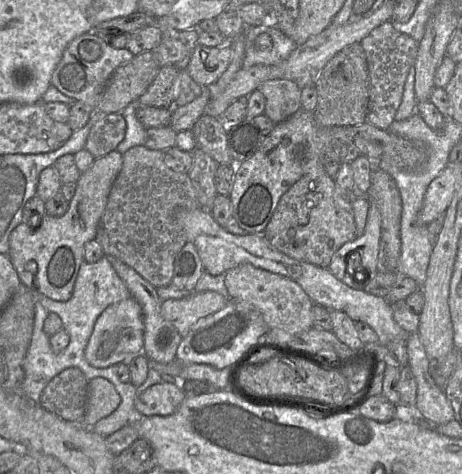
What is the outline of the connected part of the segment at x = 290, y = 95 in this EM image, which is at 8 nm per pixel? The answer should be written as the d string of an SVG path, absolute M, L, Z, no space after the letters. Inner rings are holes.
M267 80L258 87L258 90L263 93L266 100L264 114L275 124L286 120L302 109L302 88L292 80Z

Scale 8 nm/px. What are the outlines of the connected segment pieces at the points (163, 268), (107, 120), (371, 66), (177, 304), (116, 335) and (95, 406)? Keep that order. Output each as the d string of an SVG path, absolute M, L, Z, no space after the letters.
M137 145L122 155L122 168L110 190L95 239L102 246L105 255L124 262L155 288L169 286L176 256L187 243L186 233L176 219L176 212L179 209L200 208L197 192L187 173L176 172L165 164L164 151Z
M110 113L98 119L90 128L85 148L96 158L116 150L124 139L126 121L121 113Z
M386 21L364 37L361 45L366 54L369 72L369 103L366 121L380 129L389 130L401 104L409 70L415 65L419 42L398 31L392 22Z
M214 291L192 292L181 299L163 301L161 313L184 338L198 320L221 310L229 299Z
M133 297L108 306L97 318L85 349L85 359L93 367L106 368L132 361L144 346L143 310Z
M103 377L92 379L89 381L85 424L94 426L99 420L113 413L120 402L121 397L109 380Z

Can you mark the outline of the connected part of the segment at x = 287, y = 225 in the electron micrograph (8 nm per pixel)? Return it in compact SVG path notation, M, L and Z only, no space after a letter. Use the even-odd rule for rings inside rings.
M323 157L311 160L306 167L306 173L281 196L262 234L274 248L285 255L325 268L341 246L358 237L351 193L342 191L335 180L326 173Z

